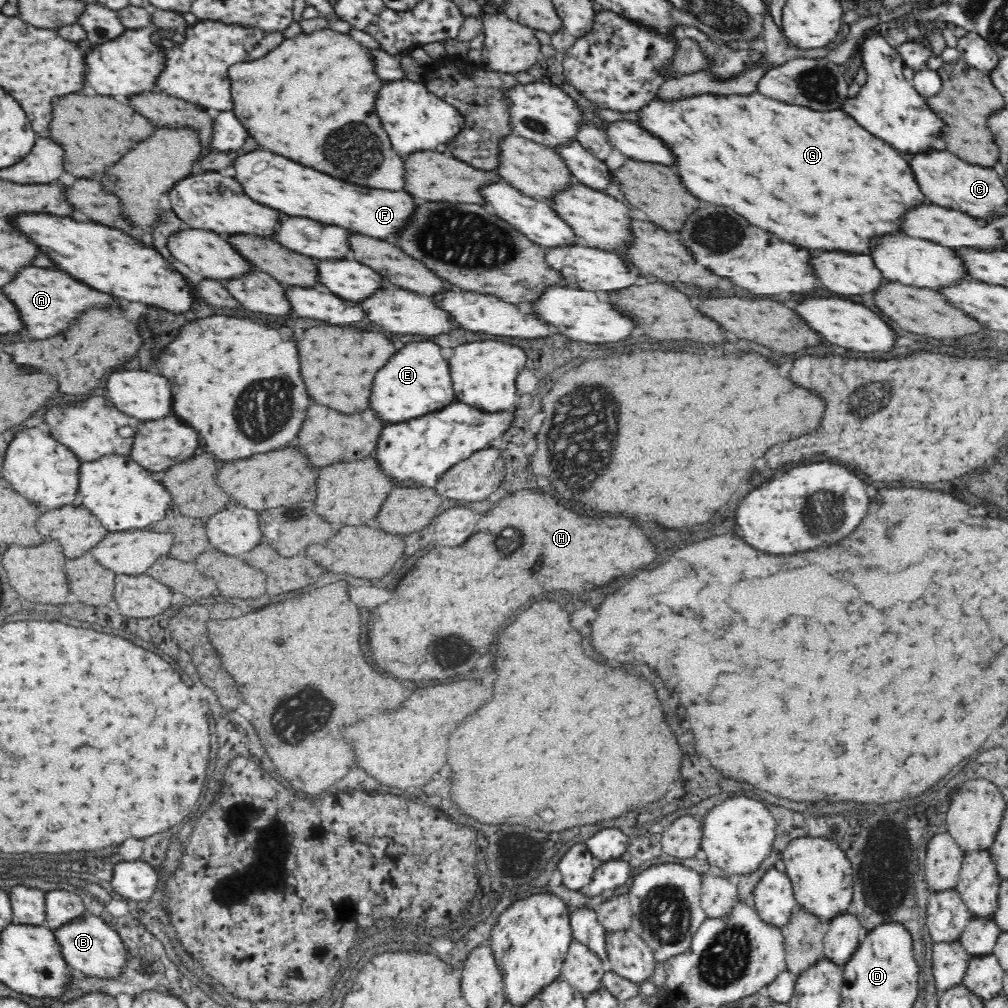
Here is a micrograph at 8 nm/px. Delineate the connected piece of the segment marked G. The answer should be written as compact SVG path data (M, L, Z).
M752 94L752 96L724 96L724 98L714 98L714 96L694 96L688 100L680 100L680 102L664 102L662 98L652 100L647 105L642 106L637 111L640 115L640 124L644 128L648 128L650 132L658 134L662 140L668 142L670 148L674 148L676 156L678 156L678 170L684 178L684 184L690 188L690 192L706 202L718 204L718 206L728 206L734 212L738 212L742 218L746 218L750 224L770 230L772 234L776 234L778 238L786 240L786 242L794 242L802 248L810 248L810 250L840 250L840 252L852 252L852 254L872 254L876 250L876 242L878 238L884 238L888 234L898 234L902 232L904 226L904 218L910 210L924 206L926 194L922 192L916 174L912 170L912 166L904 160L904 156L898 154L896 148L892 148L890 144L886 144L884 140L872 136L866 128L862 128L850 114L846 114L844 109L830 110L830 112L814 112L810 108L804 106L794 106L794 104L786 104L786 102L778 102L778 100L770 100L762 94Z

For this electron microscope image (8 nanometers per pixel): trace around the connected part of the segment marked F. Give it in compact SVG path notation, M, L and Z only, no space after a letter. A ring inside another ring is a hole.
M256 150L250 154L238 156L234 162L236 177L242 180L246 192L280 212L290 216L312 218L324 224L334 224L342 228L356 230L360 234L388 240L398 238L402 230L406 230L414 214L418 210L418 202L406 190L386 190L386 188L368 188L354 184L354 181L342 180L342 177L330 176L326 172L318 172L316 168L302 166L294 160L286 160L284 156L272 154L268 150Z

